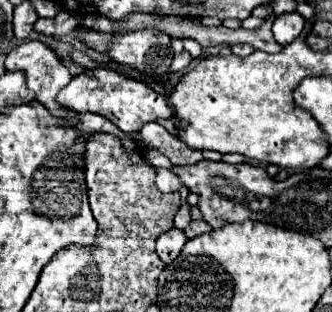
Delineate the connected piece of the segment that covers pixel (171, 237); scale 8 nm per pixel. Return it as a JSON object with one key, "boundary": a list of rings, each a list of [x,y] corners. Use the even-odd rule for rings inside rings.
{"boundary":[[[172,228],[172,230],[164,232],[164,234],[160,234],[158,240],[156,240],[156,252],[158,252],[160,260],[164,264],[170,264],[180,254],[184,242],[186,242],[186,236],[178,228]]]}

